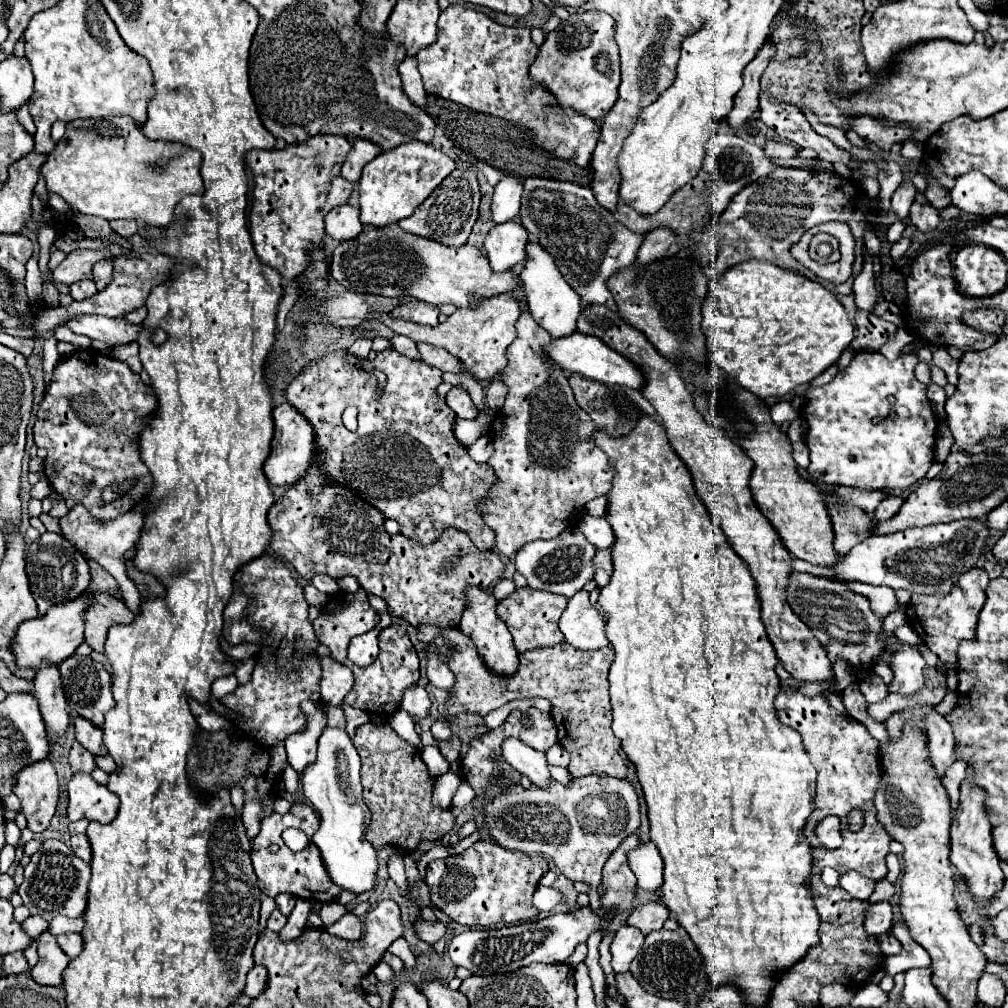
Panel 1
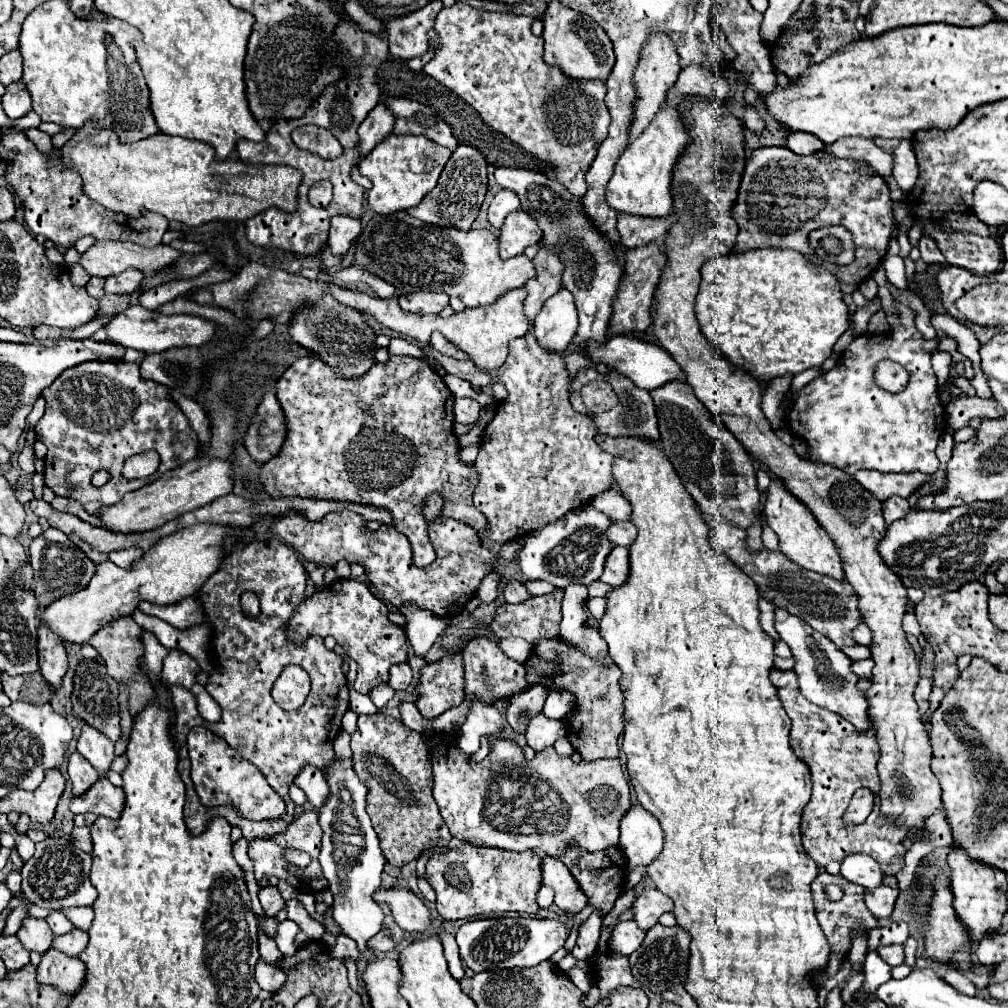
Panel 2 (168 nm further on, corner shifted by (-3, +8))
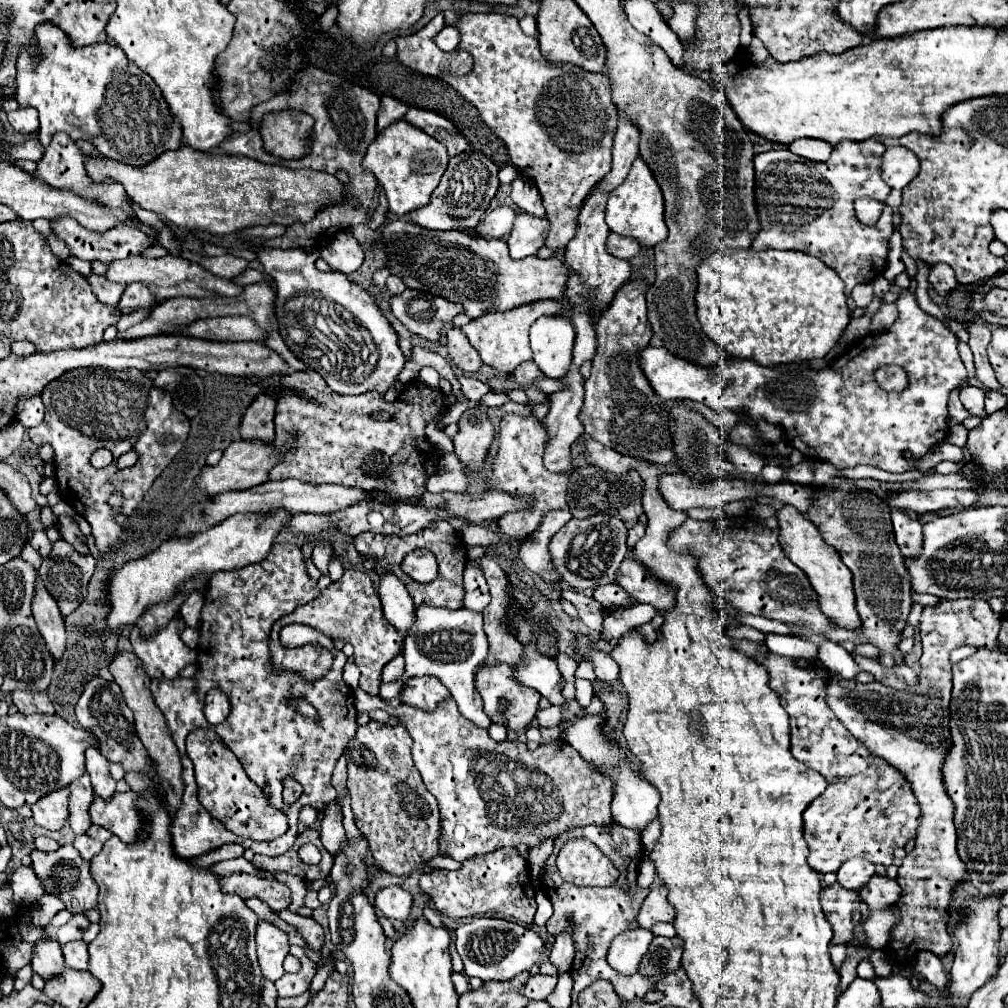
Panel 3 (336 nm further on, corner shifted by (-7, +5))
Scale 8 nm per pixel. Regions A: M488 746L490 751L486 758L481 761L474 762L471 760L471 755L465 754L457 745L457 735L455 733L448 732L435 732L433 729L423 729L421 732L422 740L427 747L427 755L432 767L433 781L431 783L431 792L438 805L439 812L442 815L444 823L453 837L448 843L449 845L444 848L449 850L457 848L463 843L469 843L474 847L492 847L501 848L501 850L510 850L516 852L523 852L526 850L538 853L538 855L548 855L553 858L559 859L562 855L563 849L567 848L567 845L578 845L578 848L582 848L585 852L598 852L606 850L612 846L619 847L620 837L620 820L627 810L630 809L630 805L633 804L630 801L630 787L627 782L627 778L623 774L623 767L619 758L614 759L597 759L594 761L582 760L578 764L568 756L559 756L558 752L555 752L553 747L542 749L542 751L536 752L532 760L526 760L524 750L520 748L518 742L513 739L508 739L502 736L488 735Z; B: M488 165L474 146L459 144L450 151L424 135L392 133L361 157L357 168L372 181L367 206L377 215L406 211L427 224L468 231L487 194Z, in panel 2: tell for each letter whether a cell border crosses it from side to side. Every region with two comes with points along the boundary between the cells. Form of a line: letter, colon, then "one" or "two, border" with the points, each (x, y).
A: one
B: two, border (452, 151), (443, 165), (435, 185), (416, 205), (404, 210)

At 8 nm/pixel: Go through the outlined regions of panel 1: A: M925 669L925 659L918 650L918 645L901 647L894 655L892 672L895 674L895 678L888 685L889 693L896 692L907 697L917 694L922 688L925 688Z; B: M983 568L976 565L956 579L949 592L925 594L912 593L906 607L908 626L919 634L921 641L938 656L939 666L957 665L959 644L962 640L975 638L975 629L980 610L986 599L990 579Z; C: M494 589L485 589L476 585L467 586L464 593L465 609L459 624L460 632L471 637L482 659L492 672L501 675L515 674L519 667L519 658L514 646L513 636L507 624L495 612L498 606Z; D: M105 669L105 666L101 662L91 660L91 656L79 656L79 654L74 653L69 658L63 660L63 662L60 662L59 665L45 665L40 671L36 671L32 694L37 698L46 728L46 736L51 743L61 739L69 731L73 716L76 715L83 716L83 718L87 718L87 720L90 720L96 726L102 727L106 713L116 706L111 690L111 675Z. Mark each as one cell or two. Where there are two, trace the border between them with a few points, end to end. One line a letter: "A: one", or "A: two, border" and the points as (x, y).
A: one
B: one
C: one
D: two, border (58, 665), (61, 689), (66, 700), (67, 710), (72, 716)

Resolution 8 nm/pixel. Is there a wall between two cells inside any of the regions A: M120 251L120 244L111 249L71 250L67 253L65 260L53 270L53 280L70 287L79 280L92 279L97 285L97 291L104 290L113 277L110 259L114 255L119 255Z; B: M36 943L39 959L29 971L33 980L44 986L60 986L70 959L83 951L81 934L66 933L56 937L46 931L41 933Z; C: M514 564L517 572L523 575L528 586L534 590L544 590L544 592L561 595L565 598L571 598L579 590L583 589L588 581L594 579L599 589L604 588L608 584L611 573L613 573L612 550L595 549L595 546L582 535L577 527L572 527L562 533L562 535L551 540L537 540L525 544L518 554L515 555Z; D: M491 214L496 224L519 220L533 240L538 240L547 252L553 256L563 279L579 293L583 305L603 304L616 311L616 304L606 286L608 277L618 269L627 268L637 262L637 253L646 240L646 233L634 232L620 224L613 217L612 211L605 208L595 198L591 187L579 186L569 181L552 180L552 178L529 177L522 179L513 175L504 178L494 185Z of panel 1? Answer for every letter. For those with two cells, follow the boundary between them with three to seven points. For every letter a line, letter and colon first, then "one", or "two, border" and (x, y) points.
A: two, border (109, 259), (100, 259), (91, 268), (92, 278)
B: two, border (56, 937), (56, 943), (70, 958)
C: two, border (596, 549), (591, 559), (594, 578)
D: two, border (524, 179), (520, 199), (518, 218)

